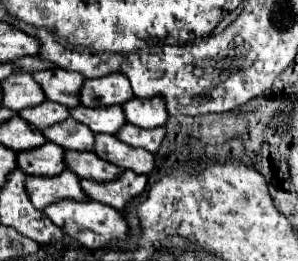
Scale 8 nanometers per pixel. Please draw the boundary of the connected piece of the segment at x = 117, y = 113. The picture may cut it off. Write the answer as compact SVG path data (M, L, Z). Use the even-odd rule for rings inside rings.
M77 106L71 110L71 116L85 126L89 126L93 132L105 132L105 134L117 134L127 120L121 106L101 106L101 108L85 108Z

